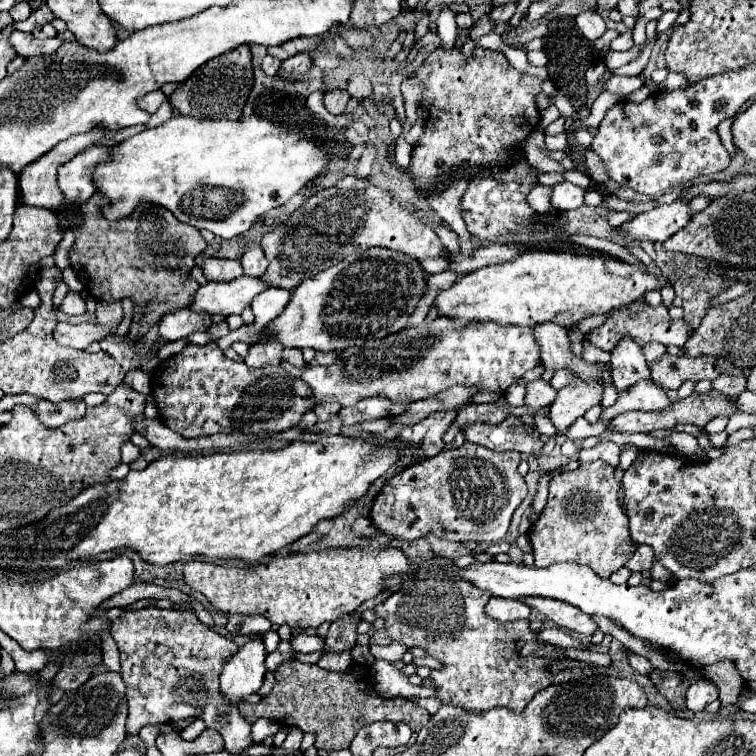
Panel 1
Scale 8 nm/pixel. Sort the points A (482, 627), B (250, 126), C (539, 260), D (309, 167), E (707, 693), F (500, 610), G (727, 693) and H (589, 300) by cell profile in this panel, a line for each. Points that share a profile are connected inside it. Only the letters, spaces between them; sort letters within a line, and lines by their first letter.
A
B D
C H
E
F
G

